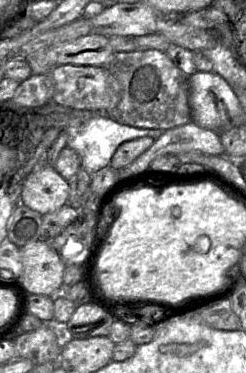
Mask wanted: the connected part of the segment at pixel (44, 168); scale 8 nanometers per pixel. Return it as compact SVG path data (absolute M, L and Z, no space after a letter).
M40 165L24 181L21 203L42 215L68 203L69 182L51 165Z

